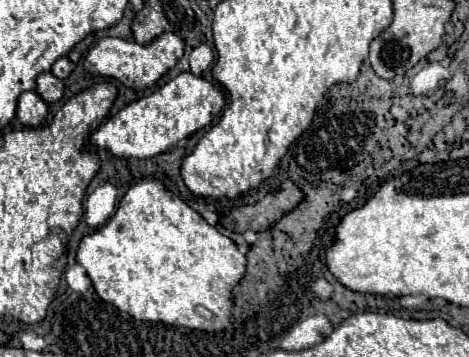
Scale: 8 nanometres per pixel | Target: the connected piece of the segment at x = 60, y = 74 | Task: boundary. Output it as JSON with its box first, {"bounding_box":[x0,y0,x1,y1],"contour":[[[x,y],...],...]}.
{"bounding_box":[51,56,75,80],"contour":[[[63,56],[63,58],[59,58],[59,60],[53,64],[51,74],[57,76],[59,80],[65,80],[65,78],[71,74],[73,66],[75,66],[75,64],[71,64],[71,60],[67,60],[67,56]]]}

